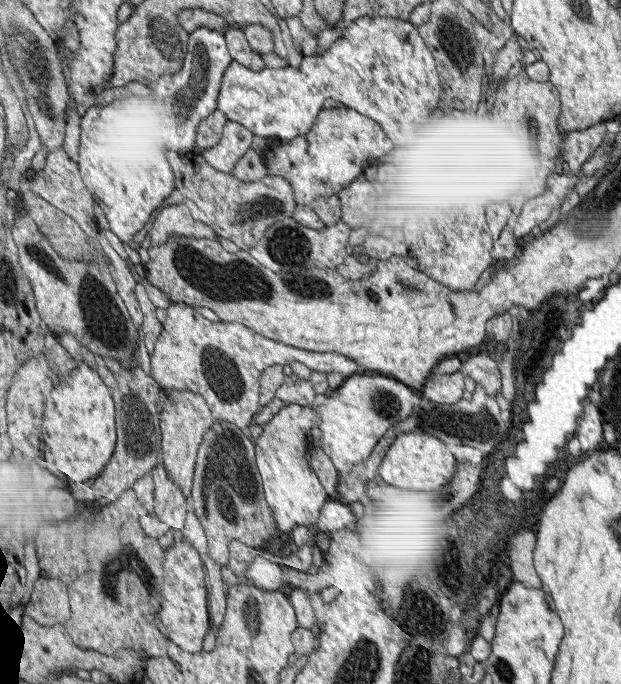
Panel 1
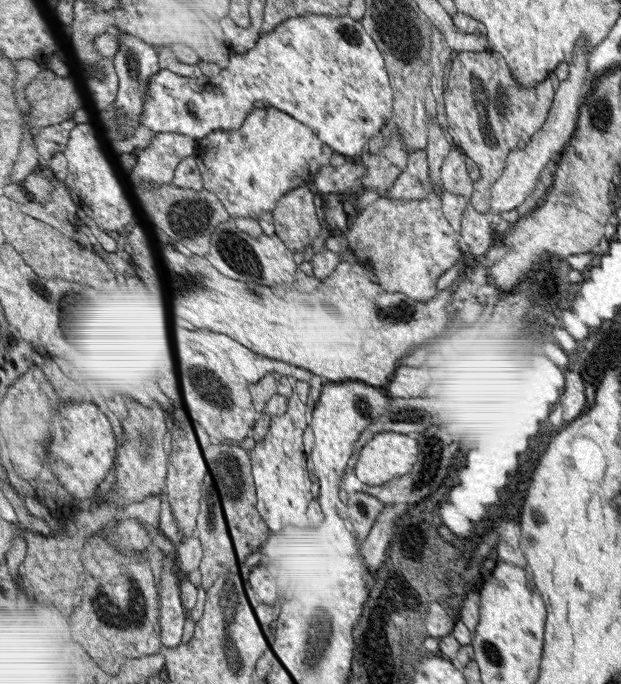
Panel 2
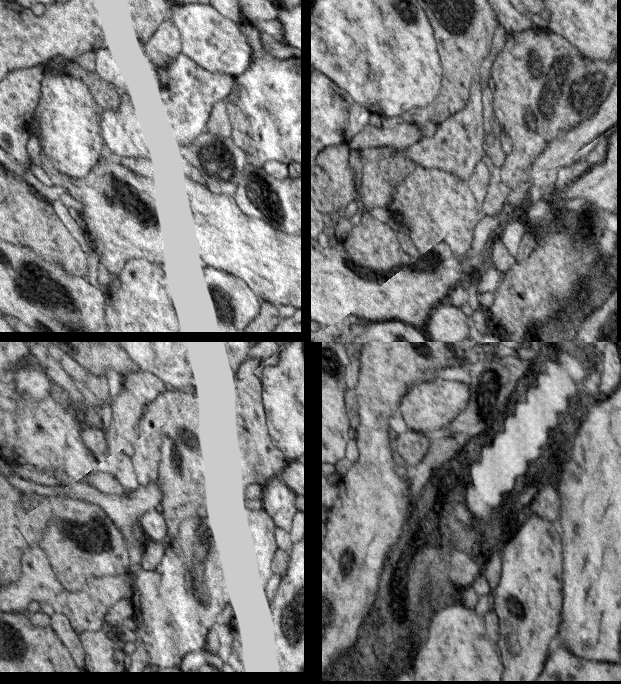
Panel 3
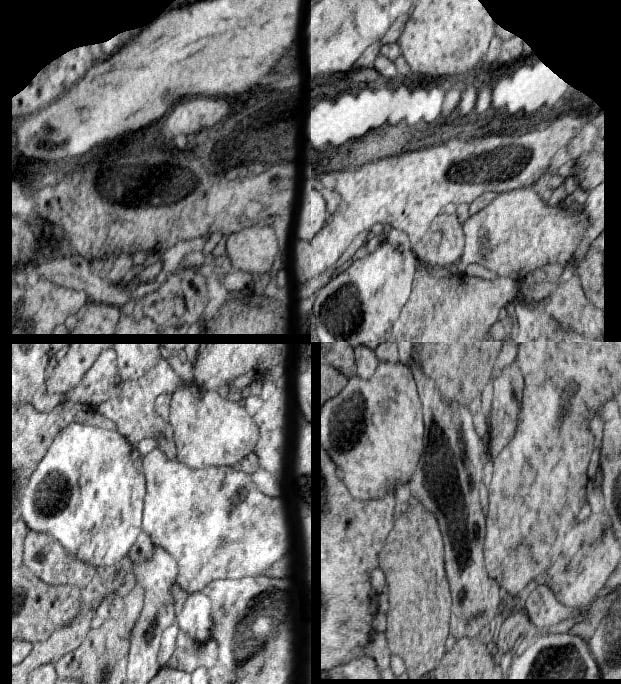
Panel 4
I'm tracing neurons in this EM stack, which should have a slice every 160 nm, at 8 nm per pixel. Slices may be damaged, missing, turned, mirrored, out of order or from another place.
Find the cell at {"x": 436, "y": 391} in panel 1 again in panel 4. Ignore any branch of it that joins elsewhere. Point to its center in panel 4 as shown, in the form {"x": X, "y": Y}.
{"x": 252, "y": 248}

